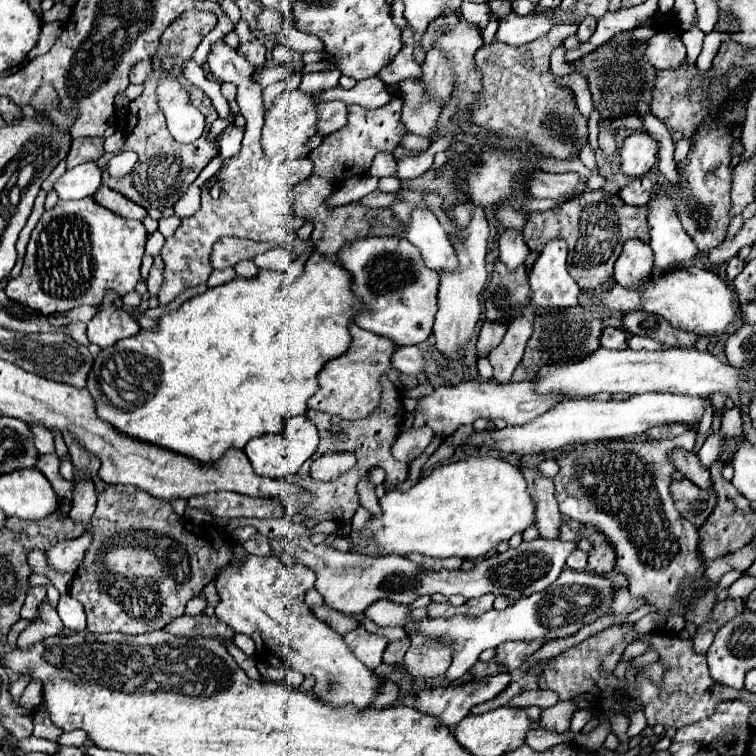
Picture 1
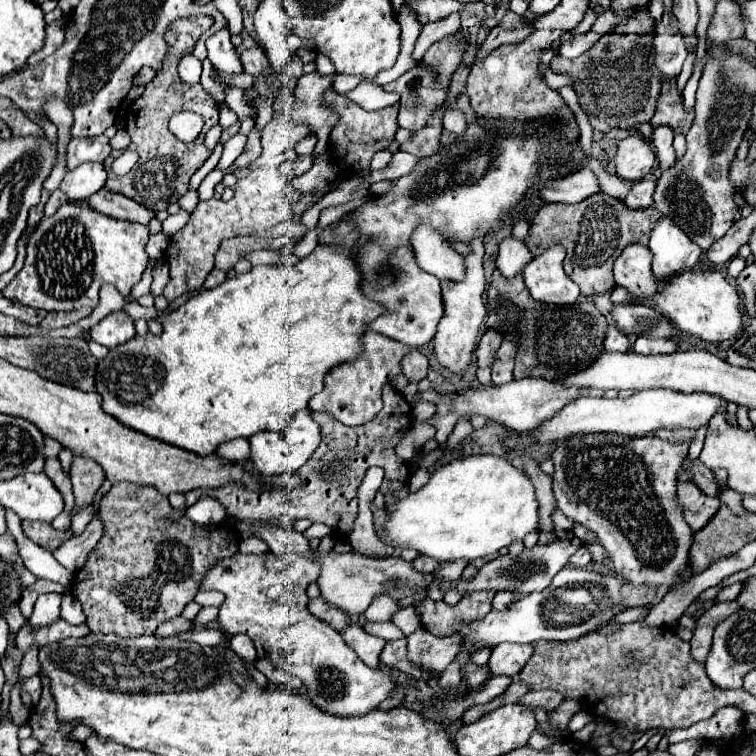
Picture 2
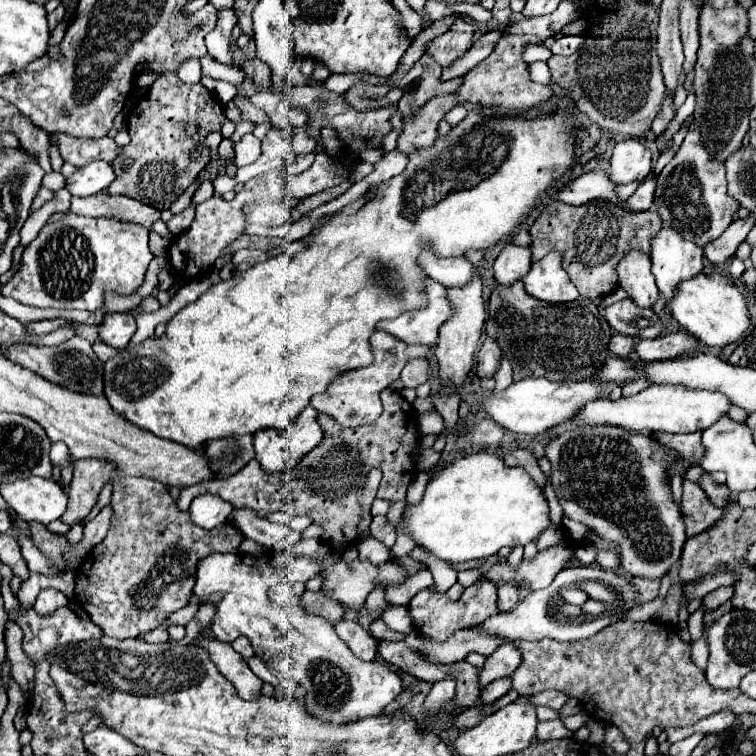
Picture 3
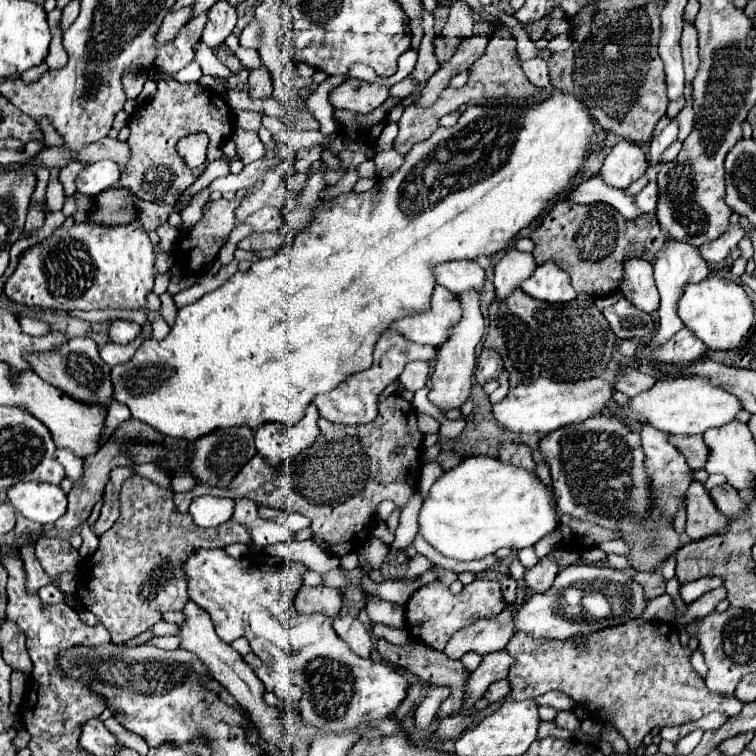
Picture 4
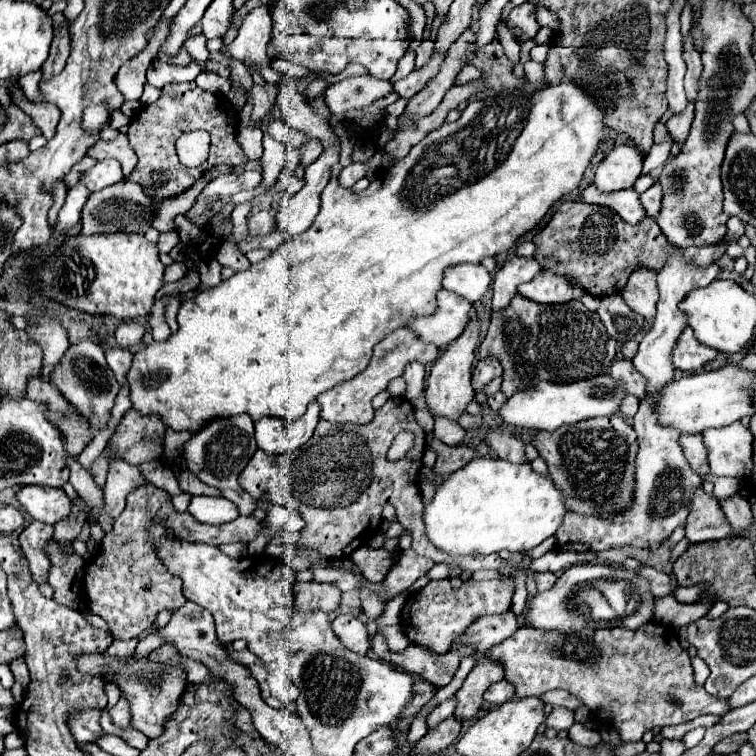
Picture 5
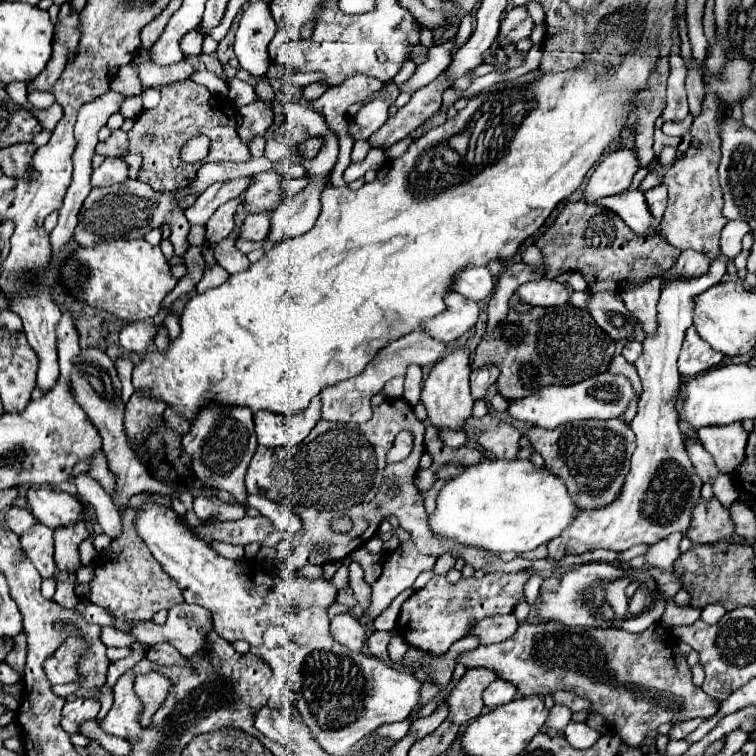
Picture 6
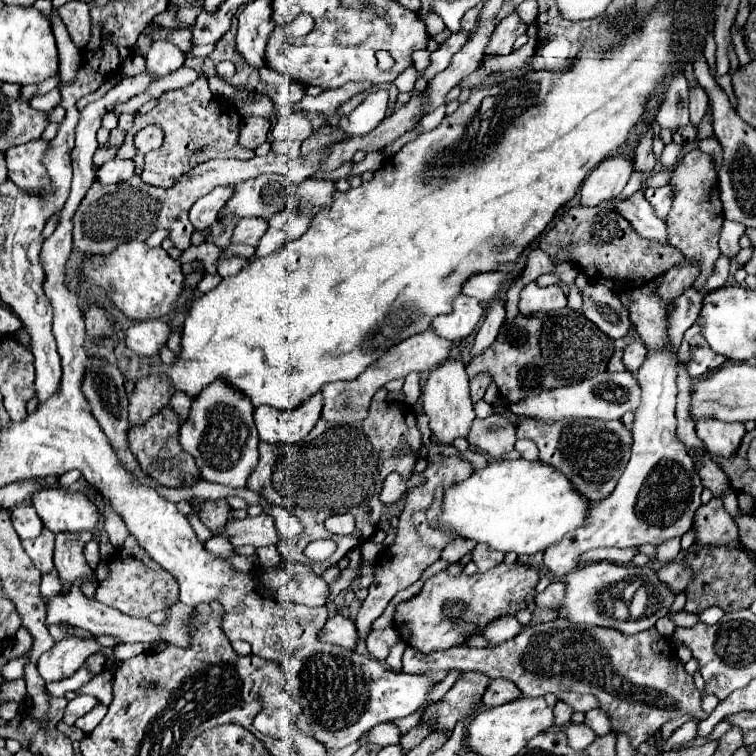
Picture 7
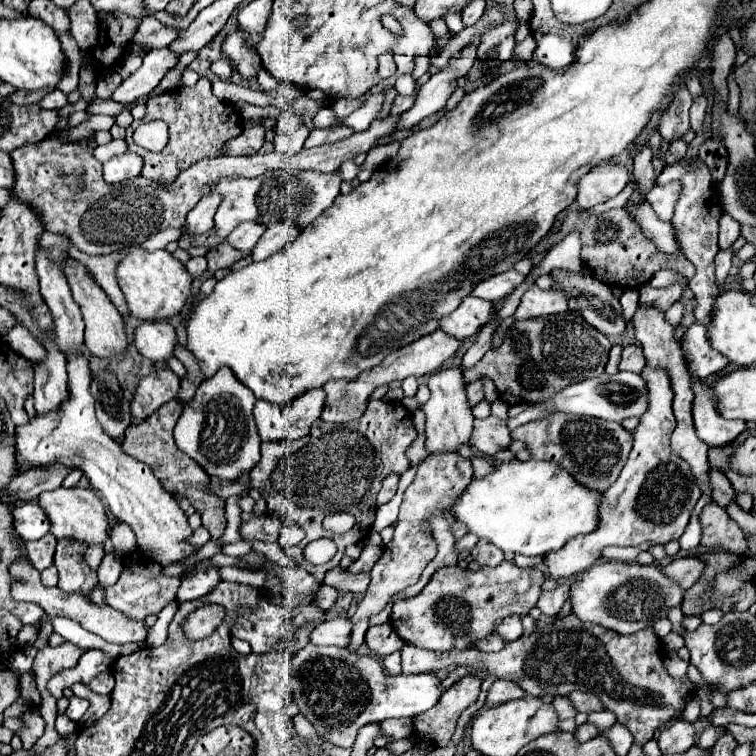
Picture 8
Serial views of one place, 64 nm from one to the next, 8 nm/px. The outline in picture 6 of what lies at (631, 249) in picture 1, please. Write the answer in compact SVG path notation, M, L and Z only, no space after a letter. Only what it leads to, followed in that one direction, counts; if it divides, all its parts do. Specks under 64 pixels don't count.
M654 276L638 284L626 286L622 292L624 304L630 310L630 314L638 320L646 336L652 336L654 330L658 328L658 298L660 298L660 286L662 278Z

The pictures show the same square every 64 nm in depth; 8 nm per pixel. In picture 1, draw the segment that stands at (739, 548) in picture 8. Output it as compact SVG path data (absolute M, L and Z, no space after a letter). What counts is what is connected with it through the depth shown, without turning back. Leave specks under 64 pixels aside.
M674 480L670 490L678 512L696 528L700 528L706 522L706 518L712 514L718 502L712 490L702 490L690 480Z

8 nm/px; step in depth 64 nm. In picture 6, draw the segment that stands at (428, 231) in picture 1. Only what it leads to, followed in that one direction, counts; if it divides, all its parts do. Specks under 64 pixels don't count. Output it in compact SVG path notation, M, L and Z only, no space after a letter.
M470 268L456 278L452 288L462 296L480 302L494 294L494 286L496 286L496 278L490 274L488 268Z

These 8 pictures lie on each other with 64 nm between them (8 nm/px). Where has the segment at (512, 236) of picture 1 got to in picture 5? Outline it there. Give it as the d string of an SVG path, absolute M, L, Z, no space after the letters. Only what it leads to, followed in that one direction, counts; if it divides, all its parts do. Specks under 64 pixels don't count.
M512 256L508 258L502 268L494 274L494 298L492 298L492 312L504 310L510 304L510 298L514 298L518 286L522 282L530 282L538 272L542 272L542 266L534 258L520 258Z

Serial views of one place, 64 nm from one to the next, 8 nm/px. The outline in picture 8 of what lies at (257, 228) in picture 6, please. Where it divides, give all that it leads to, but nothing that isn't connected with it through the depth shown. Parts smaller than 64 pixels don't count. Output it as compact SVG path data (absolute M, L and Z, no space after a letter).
M244 222L238 226L238 230L234 230L234 234L230 234L230 238L226 238L226 242L240 250L240 252L250 252L254 248L254 244L260 240L260 236L264 234L266 228L262 228L260 224L254 224L254 222Z

